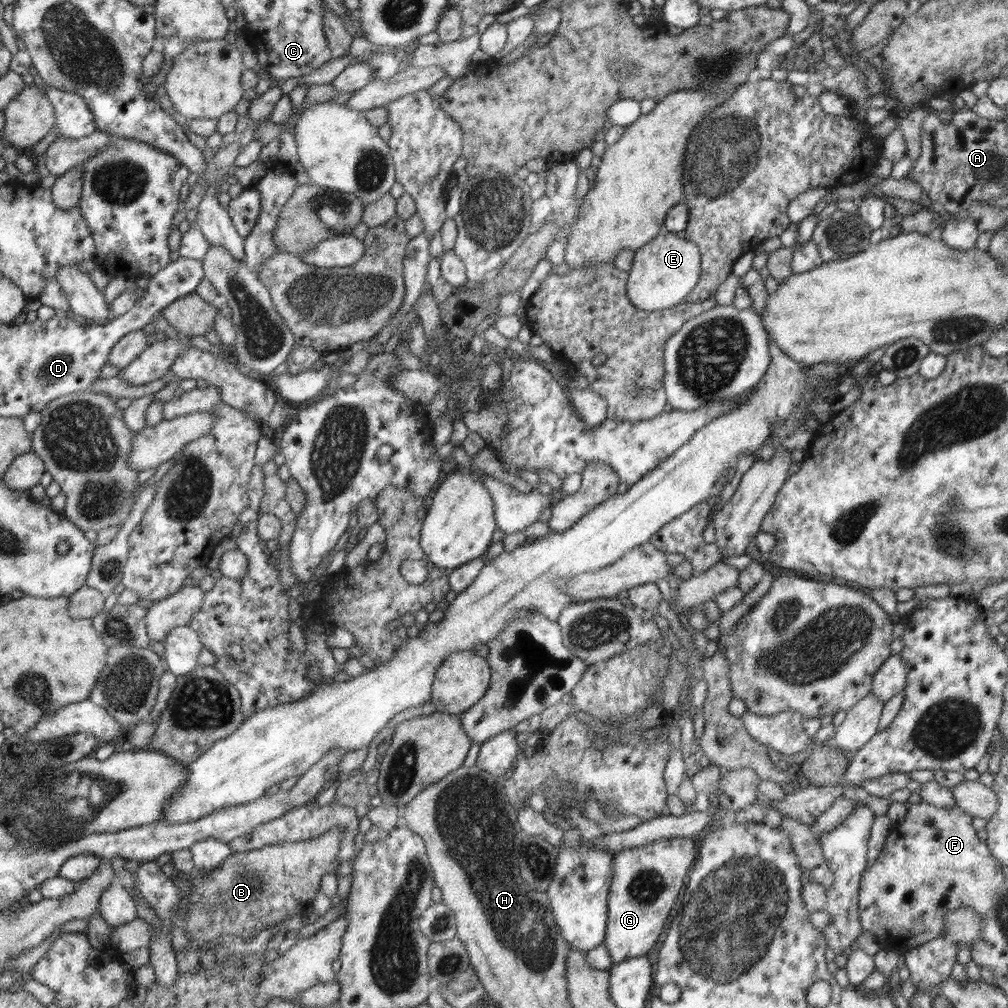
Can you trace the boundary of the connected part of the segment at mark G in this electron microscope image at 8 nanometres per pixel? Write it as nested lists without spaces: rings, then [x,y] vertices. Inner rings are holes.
[[[660,838],[650,844],[615,854],[613,879],[607,898],[607,925],[603,944],[613,964],[644,957],[656,944],[664,923],[697,857],[698,839]]]

